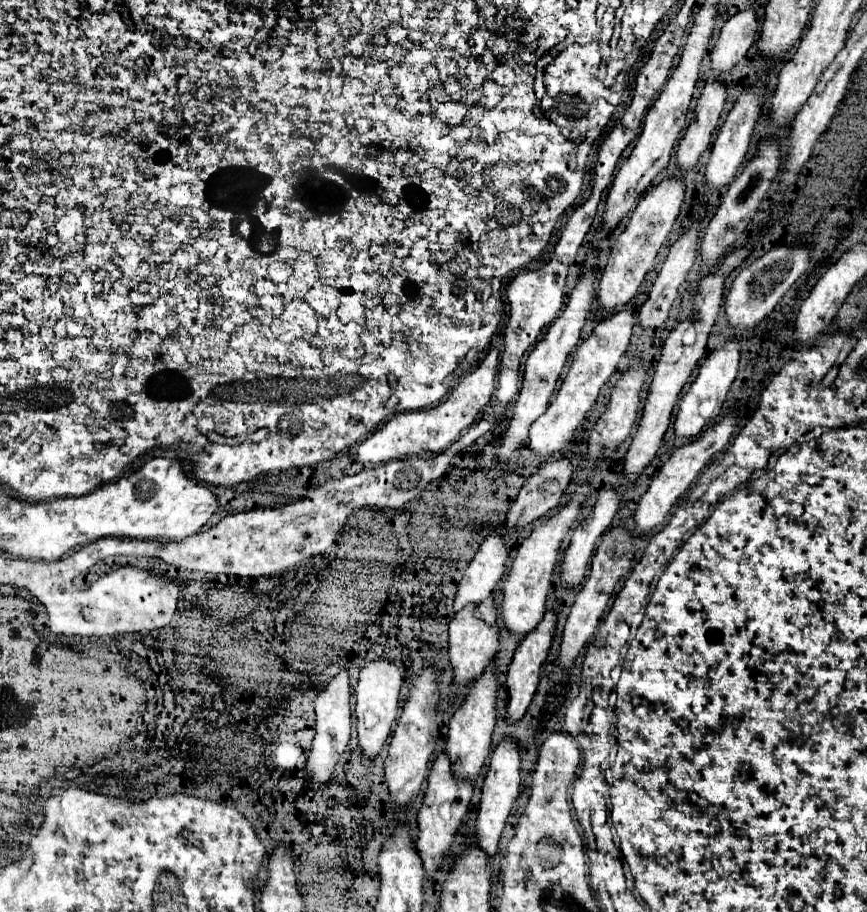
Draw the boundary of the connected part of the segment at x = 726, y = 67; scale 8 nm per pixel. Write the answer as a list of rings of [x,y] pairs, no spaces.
[[[748,5],[724,23],[720,37],[712,49],[712,67],[720,73],[732,71],[732,67],[740,59],[744,59],[744,55],[750,51],[750,47],[756,41],[756,35],[758,35],[756,9]]]

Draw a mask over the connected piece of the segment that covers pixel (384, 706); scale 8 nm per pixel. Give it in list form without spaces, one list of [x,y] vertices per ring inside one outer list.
[[[382,655],[382,657],[370,661],[360,671],[358,683],[354,687],[356,729],[358,729],[358,745],[366,759],[374,759],[382,751],[382,747],[392,731],[392,723],[398,717],[400,687],[402,687],[402,671],[388,659],[388,655]]]

